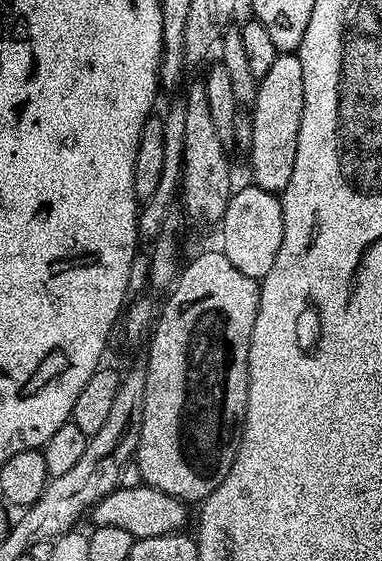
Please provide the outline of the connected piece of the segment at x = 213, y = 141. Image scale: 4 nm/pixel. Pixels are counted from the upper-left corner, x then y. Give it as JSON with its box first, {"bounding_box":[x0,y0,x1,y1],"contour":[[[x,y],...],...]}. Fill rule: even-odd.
{"bounding_box":[179,81,229,224],"contour":[[[197,81],[183,94],[186,105],[186,134],[184,167],[182,169],[179,199],[185,202],[185,211],[201,223],[220,224],[223,213],[229,204],[229,159],[225,156],[227,145],[222,142],[215,129],[215,120],[211,117],[211,108],[207,102],[207,89],[204,82]]]}

